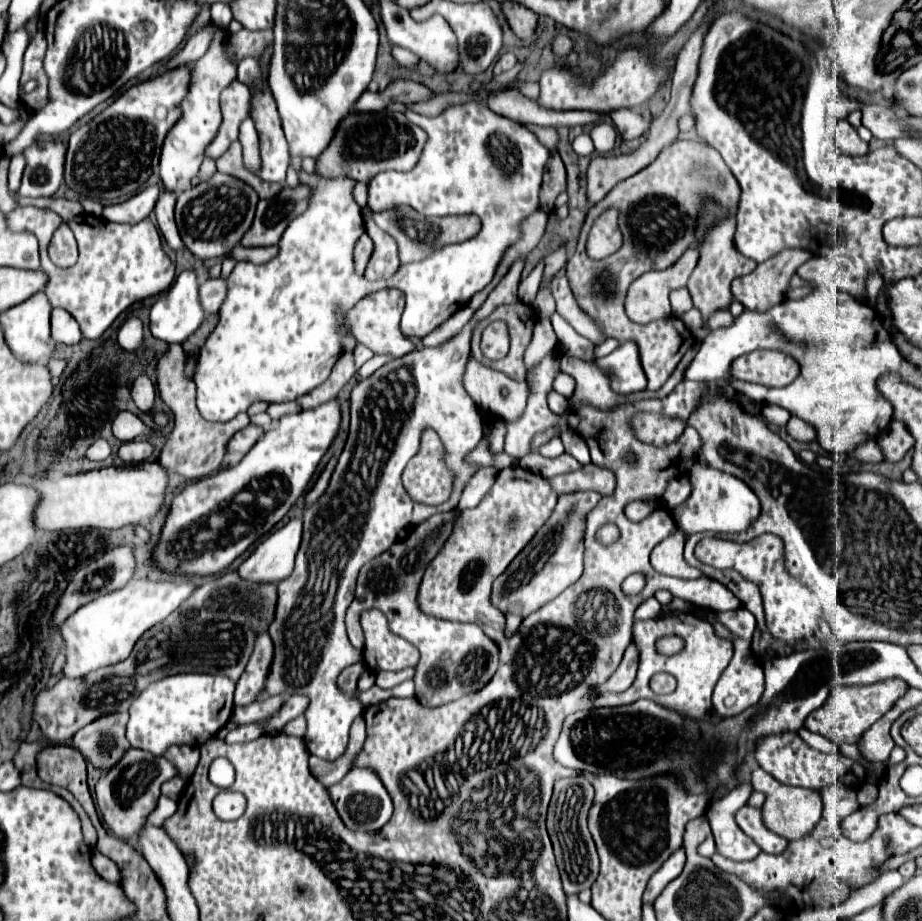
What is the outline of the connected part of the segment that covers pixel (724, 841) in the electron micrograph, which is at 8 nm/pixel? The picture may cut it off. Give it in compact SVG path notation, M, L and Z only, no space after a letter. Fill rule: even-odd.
M744 778L742 784L730 790L724 798L716 800L706 812L716 840L716 852L736 862L752 860L760 854L760 848L744 832L740 832L738 824L734 822L734 814L746 804L746 794L750 796L751 793L750 778Z

